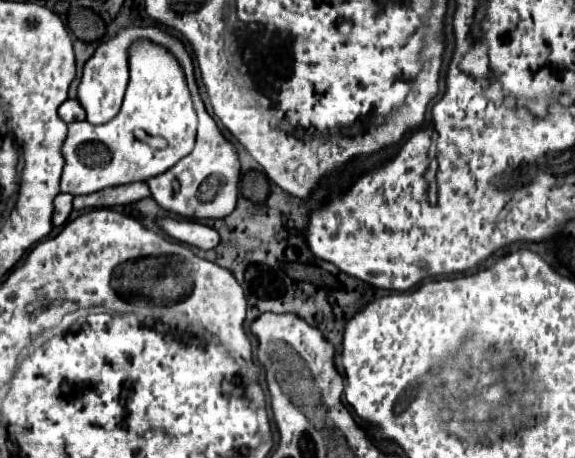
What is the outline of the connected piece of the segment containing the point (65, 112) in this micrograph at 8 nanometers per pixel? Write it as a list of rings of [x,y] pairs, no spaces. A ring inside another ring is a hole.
[[[65,100],[61,106],[59,106],[59,116],[63,122],[77,122],[77,120],[85,120],[83,116],[83,110],[79,108],[79,102],[77,100]]]

